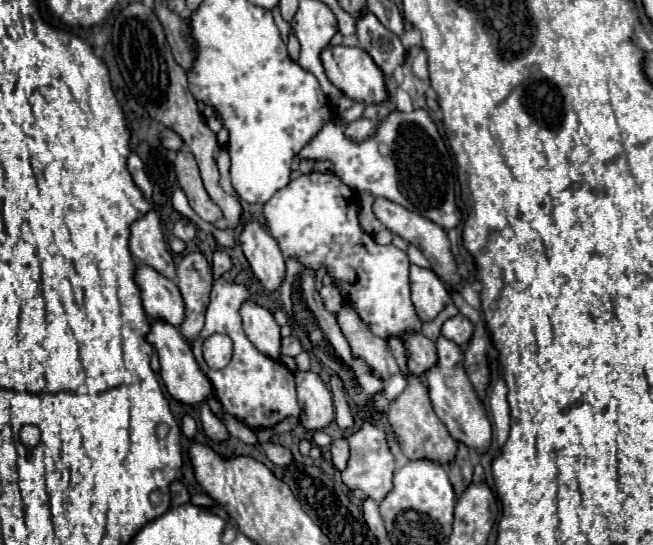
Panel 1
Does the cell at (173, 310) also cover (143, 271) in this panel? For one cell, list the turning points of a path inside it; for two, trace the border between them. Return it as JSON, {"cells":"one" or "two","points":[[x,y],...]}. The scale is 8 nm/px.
{"cells":"one","points":[[167,299]]}

